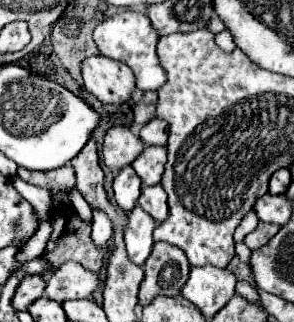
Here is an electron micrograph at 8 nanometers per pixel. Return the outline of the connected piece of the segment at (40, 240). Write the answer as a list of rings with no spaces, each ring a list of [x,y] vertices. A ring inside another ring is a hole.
[[[44,221],[44,223],[38,227],[38,231],[34,233],[34,237],[30,237],[30,241],[24,245],[24,249],[18,251],[16,261],[18,261],[20,265],[24,265],[24,263],[28,263],[28,261],[32,261],[32,259],[38,259],[38,257],[42,255],[42,251],[44,251],[44,245],[46,245],[48,237],[50,237],[50,221]]]

